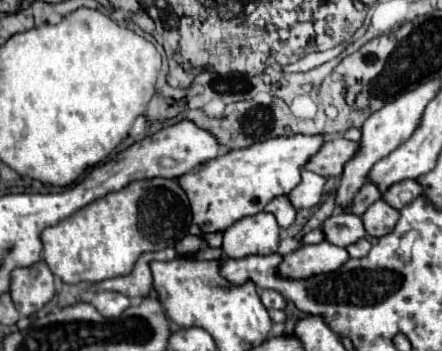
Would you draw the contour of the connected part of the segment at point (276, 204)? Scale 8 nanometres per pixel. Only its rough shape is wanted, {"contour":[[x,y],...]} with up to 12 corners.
{"contour":[[285,196],[271,200],[265,212],[277,218],[281,228],[291,226],[295,208]]}

